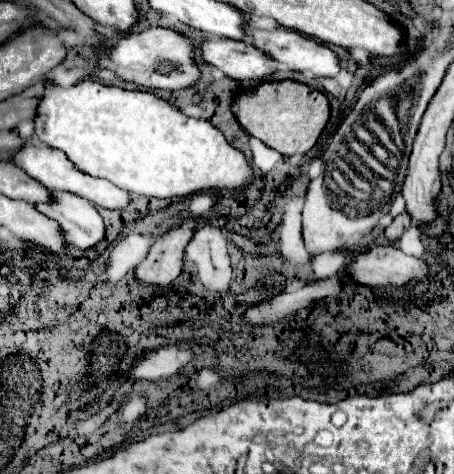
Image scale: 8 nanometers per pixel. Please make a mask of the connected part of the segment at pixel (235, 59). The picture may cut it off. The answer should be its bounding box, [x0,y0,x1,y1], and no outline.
[203,38,275,82]

